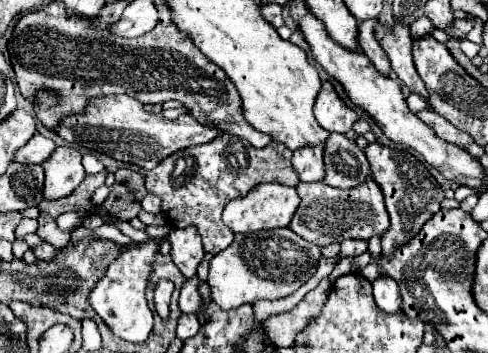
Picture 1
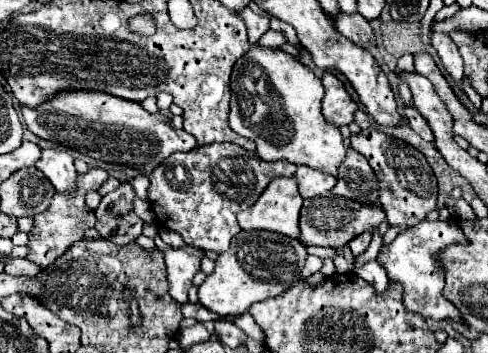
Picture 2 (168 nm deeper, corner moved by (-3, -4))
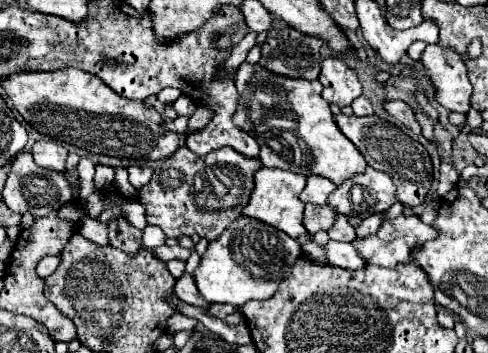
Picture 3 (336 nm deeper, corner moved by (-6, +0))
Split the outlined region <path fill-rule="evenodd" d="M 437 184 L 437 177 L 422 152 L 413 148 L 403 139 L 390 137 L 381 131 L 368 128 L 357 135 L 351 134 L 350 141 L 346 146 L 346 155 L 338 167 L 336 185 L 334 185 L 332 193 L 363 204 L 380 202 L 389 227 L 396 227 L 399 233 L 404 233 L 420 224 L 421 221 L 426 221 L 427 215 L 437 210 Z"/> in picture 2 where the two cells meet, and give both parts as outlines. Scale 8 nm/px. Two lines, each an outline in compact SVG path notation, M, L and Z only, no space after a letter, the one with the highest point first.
M371 128L362 130L357 135L351 134L348 144L367 159L377 177L378 202L385 212L389 227L396 227L399 233L408 232L408 229L421 221L426 221L429 213L437 210L437 177L422 152L403 139L390 137Z
M349 144L339 164L332 193L363 204L378 202L379 183L367 159Z

